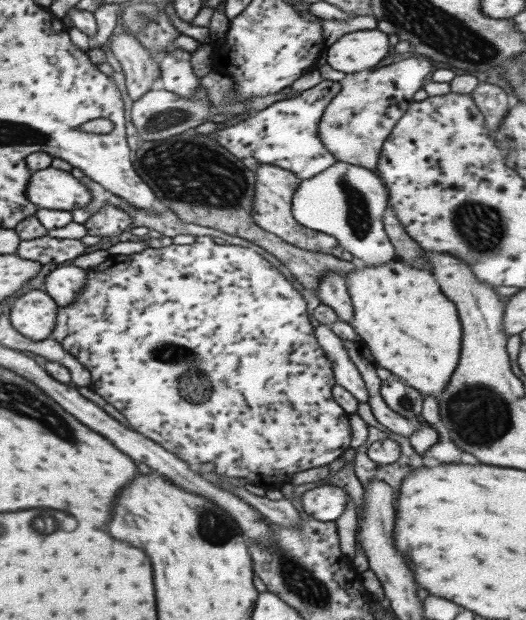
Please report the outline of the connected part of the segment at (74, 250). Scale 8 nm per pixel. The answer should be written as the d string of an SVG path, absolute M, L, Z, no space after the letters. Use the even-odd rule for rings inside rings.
M46 234L32 240L20 240L16 256L34 260L40 265L52 263L58 266L65 260L73 260L76 256L82 256L86 252L88 252L88 248L80 239L50 238Z

